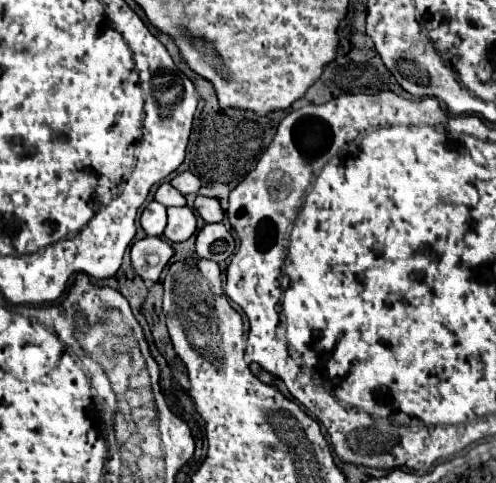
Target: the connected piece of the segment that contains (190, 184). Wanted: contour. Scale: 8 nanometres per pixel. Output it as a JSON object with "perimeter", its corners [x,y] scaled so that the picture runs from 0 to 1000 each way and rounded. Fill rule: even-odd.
{"perimeter":[[[365,356],[365,360],[357,360],[357,364],[345,373],[345,381],[349,381],[365,402],[397,402],[401,389],[405,389],[405,373],[401,373],[393,360],[385,360],[385,356]]]}

